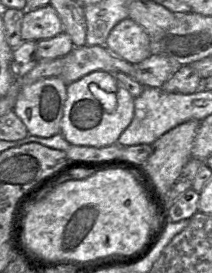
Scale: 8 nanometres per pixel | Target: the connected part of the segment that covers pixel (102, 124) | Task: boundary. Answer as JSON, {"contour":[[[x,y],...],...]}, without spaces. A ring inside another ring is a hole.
{"contour":[[[93,71],[68,83],[61,135],[70,145],[105,147],[117,143],[134,116],[135,98],[107,71]]]}

